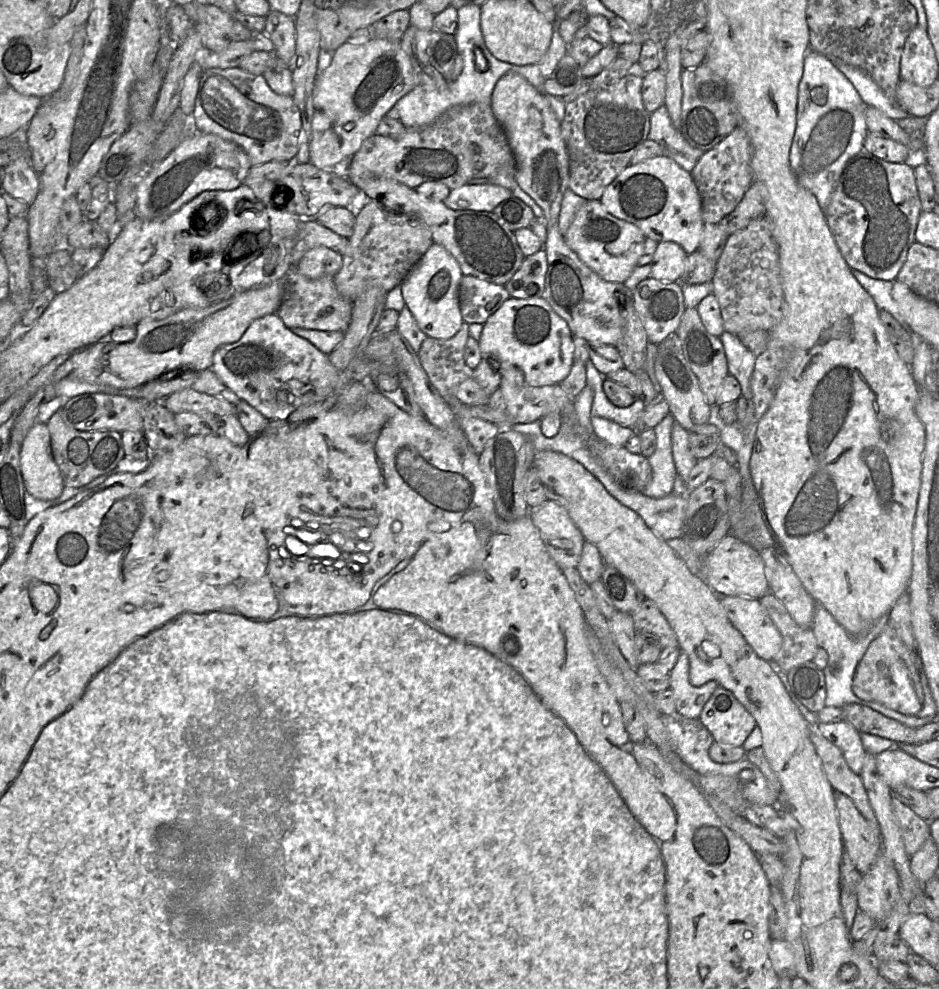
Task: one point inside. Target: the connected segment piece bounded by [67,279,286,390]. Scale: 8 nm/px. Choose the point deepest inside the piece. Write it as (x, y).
(187, 340)

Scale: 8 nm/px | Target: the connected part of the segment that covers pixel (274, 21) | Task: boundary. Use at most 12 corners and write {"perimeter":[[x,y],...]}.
{"perimeter":[[271,10],[263,33],[289,67],[296,50],[294,17]]}

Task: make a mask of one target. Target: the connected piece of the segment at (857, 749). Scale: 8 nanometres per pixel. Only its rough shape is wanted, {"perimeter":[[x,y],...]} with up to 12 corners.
{"perimeter":[[848,722],[818,730],[860,775],[865,758],[860,733]]}

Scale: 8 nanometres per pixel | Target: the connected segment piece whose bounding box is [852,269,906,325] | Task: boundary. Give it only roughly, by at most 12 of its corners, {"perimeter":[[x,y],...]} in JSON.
{"perimeter":[[852,274],[874,299],[901,325],[904,318],[892,297],[893,281]]}

